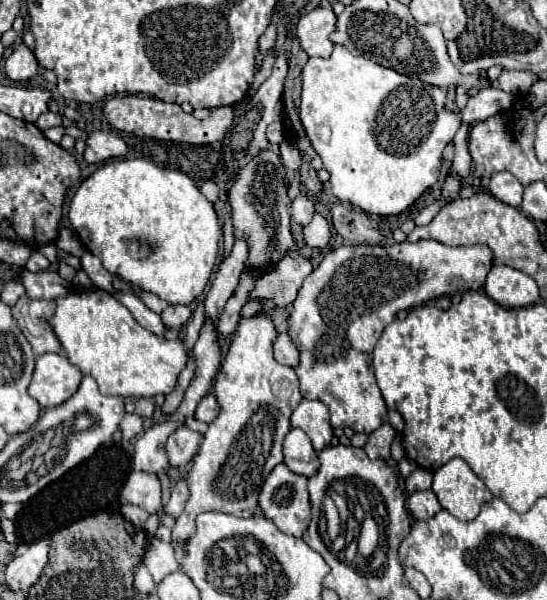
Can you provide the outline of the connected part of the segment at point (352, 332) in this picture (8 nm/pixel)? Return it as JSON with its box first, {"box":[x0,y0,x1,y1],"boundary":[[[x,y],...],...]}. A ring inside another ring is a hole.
{"box":[288,241,494,435],"boundary":[[[406,241],[392,247],[338,247],[322,259],[312,275],[304,279],[298,299],[292,305],[292,313],[288,317],[288,335],[300,351],[300,363],[296,371],[300,379],[300,391],[304,399],[318,399],[328,407],[332,427],[350,427],[358,433],[370,435],[388,421],[388,409],[370,367],[370,355],[378,335],[382,335],[384,327],[390,325],[396,319],[396,313],[402,309],[424,305],[442,295],[482,289],[494,259],[488,245],[448,247],[438,241],[416,241],[416,273],[406,273],[406,257]]]}

